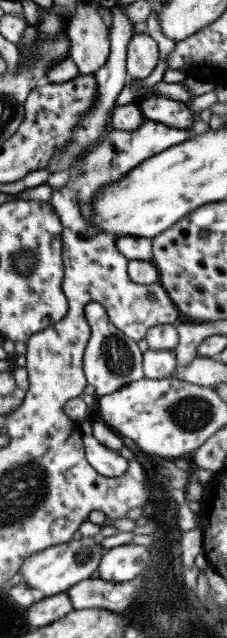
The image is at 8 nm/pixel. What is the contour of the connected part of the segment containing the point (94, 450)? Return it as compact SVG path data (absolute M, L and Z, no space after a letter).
M88 418L78 424L81 431L85 459L92 468L102 476L114 478L122 475L128 467L128 462L118 452L100 445L91 436L91 425L94 418Z

